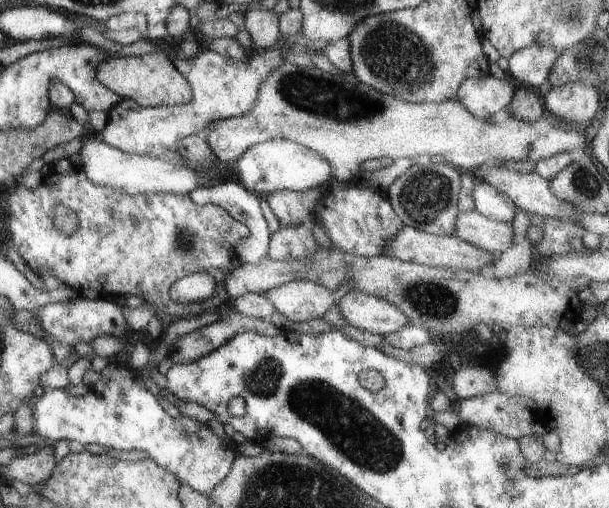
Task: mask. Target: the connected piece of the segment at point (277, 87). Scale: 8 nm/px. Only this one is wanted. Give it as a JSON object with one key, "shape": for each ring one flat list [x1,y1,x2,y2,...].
{"shape":[[286,61,262,79,250,111,230,119,216,119,208,123,200,135,218,163,226,167,232,167,240,155,256,143,288,139,318,153,330,165,330,177,338,183,348,183,348,179,360,171,360,163,382,157,396,161,428,155,458,171,476,171,482,165,496,165,498,161,526,159,538,163,540,159,564,151,576,155,588,151,590,141,586,129,566,125,548,111,534,123,512,117,508,111,502,111,494,121,486,121,470,115,458,99,442,103,406,103,362,83,352,85,314,65,302,67]]}

